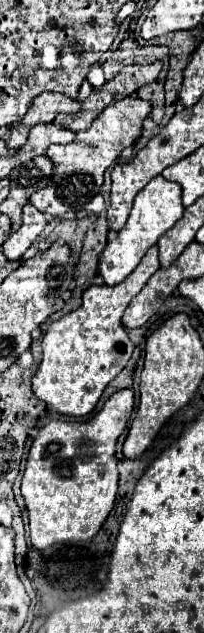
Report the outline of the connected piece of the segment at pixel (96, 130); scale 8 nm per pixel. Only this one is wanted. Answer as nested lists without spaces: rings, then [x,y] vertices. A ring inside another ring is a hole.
[[[125,97],[115,105],[105,107],[93,125],[87,131],[79,131],[69,145],[51,145],[47,157],[55,165],[55,173],[47,187],[31,195],[31,203],[41,211],[53,217],[63,217],[65,213],[75,213],[83,209],[101,189],[103,175],[107,167],[119,157],[125,147],[131,147],[133,141],[141,135],[141,125],[151,113],[151,103],[143,99]]]

